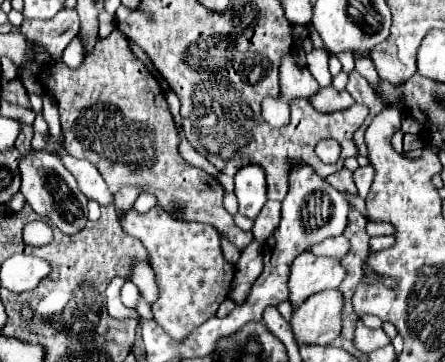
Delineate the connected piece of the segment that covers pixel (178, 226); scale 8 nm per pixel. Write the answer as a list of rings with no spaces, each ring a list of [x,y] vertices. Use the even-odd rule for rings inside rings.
[[[153,207],[145,215],[130,209],[119,221],[123,230],[137,237],[149,251],[149,265],[155,271],[159,287],[159,297],[151,305],[153,319],[175,341],[183,341],[197,325],[217,313],[217,307],[229,293],[235,267],[221,255],[217,229],[205,223],[173,219],[159,207]]]

